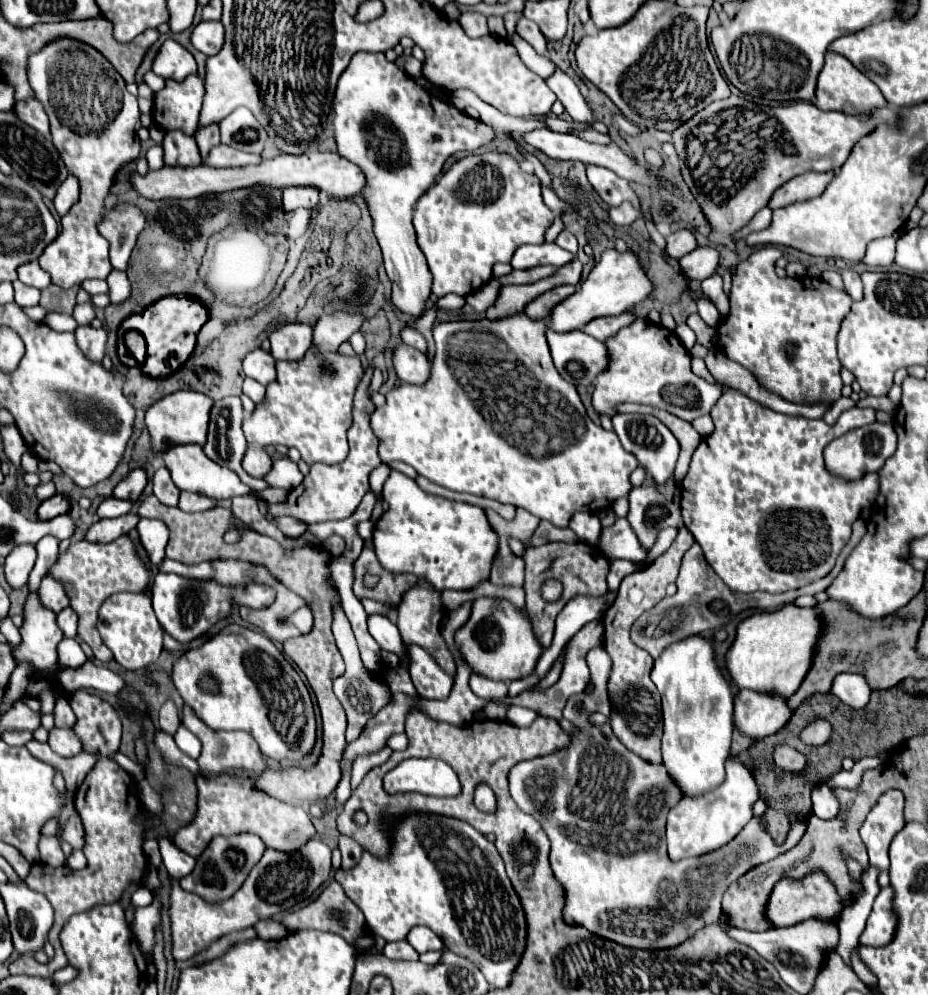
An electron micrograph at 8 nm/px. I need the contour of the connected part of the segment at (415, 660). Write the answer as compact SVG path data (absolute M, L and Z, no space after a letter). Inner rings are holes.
M416 645L412 647L410 657L410 677L418 695L424 699L446 699L452 691L452 677L446 675L436 661Z

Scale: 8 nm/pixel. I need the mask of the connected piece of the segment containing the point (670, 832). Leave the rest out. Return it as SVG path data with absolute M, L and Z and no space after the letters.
M726 763L726 781L718 785L714 791L696 797L696 799L682 799L676 807L672 807L666 825L666 839L668 839L668 857L672 861L686 859L686 857L700 857L712 853L730 839L734 839L752 819L752 803L758 799L758 787L750 775L750 771L736 763Z

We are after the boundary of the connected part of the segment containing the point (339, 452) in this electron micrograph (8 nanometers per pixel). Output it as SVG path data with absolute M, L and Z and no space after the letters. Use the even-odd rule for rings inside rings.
M316 347L304 353L302 359L296 361L276 361L276 379L266 387L266 397L256 411L244 419L244 435L248 445L266 447L266 445L286 445L296 447L302 455L302 461L308 465L312 463L340 463L348 455L348 441L346 431L352 425L352 403L354 393L364 377L364 367L358 355L348 357L338 351L324 351L324 355L316 355Z

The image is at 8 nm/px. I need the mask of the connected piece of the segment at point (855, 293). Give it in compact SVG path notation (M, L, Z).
M840 271L842 273L842 279L844 279L844 287L846 287L846 293L854 299L854 301L860 301L864 297L862 293L862 281L860 281L860 275L854 273L854 271Z

